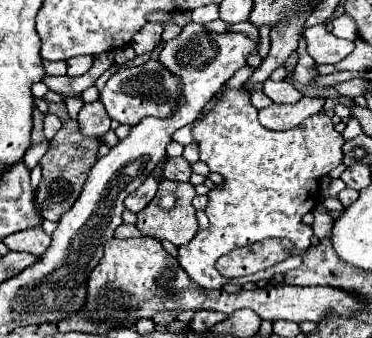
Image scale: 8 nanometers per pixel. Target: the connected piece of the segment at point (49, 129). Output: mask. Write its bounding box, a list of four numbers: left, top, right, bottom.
[44,113,62,141]

